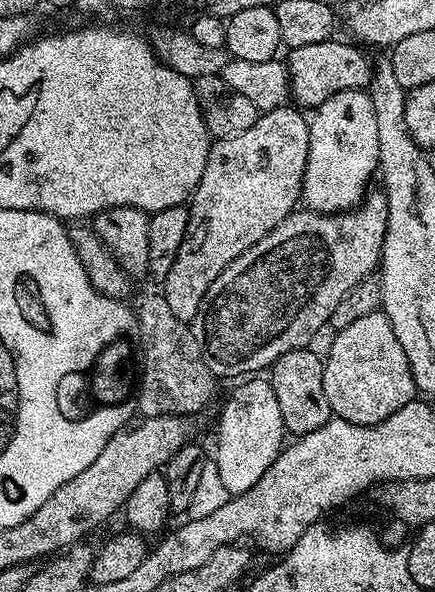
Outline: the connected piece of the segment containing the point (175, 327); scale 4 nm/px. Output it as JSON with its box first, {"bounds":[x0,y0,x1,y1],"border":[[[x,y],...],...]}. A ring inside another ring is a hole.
{"bounds":[138,296,218,418],"border":[[[163,296],[150,298],[138,306],[138,331],[140,346],[144,349],[144,375],[138,378],[140,402],[138,410],[144,418],[157,418],[163,414],[193,416],[204,410],[216,394],[218,379],[210,372],[200,351],[197,335],[190,331],[189,323],[178,320],[170,312]]]}

